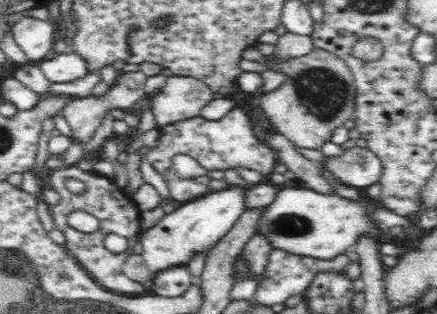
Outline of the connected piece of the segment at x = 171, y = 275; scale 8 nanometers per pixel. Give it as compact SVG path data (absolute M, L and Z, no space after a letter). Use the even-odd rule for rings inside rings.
M175 266L163 270L155 274L152 281L154 282L153 294L169 298L182 296L192 284L196 283L187 266Z

